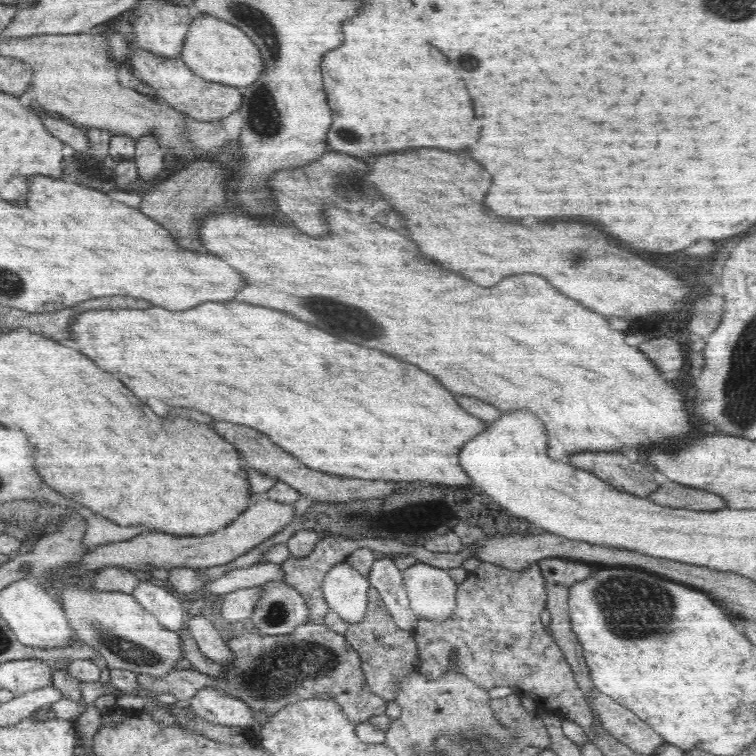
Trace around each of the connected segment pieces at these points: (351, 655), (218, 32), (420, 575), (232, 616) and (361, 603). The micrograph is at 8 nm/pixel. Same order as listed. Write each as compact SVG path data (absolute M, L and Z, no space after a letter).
M306 622L292 632L278 636L240 630L234 638L226 637L226 644L234 660L224 665L223 675L219 677L205 675L193 668L176 669L161 677L137 674L138 684L157 694L172 694L178 701L191 699L206 686L236 696L255 712L255 721L248 728L257 735L279 710L308 698L333 699L344 710L346 718L354 723L366 722L367 718L385 711L386 700L367 688L360 655L343 634L330 630L326 625Z
M194 13L189 31L179 57L194 74L204 80L246 88L263 71L259 48L237 26L210 15Z
M417 562L402 571L403 584L414 614L436 623L449 619L457 605L457 584L448 575L448 570Z
M254 586L225 594L218 604L218 614L226 620L226 624L239 626L246 618L251 617L262 591L261 586Z
M342 561L326 573L322 593L332 612L350 624L356 624L366 614L370 587L369 577L360 574L348 561Z

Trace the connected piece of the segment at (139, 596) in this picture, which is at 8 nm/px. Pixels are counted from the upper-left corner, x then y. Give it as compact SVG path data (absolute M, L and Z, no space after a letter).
M144 580L132 592L132 597L152 613L168 630L179 632L184 628L184 610L180 598L173 591L166 591L153 580Z

